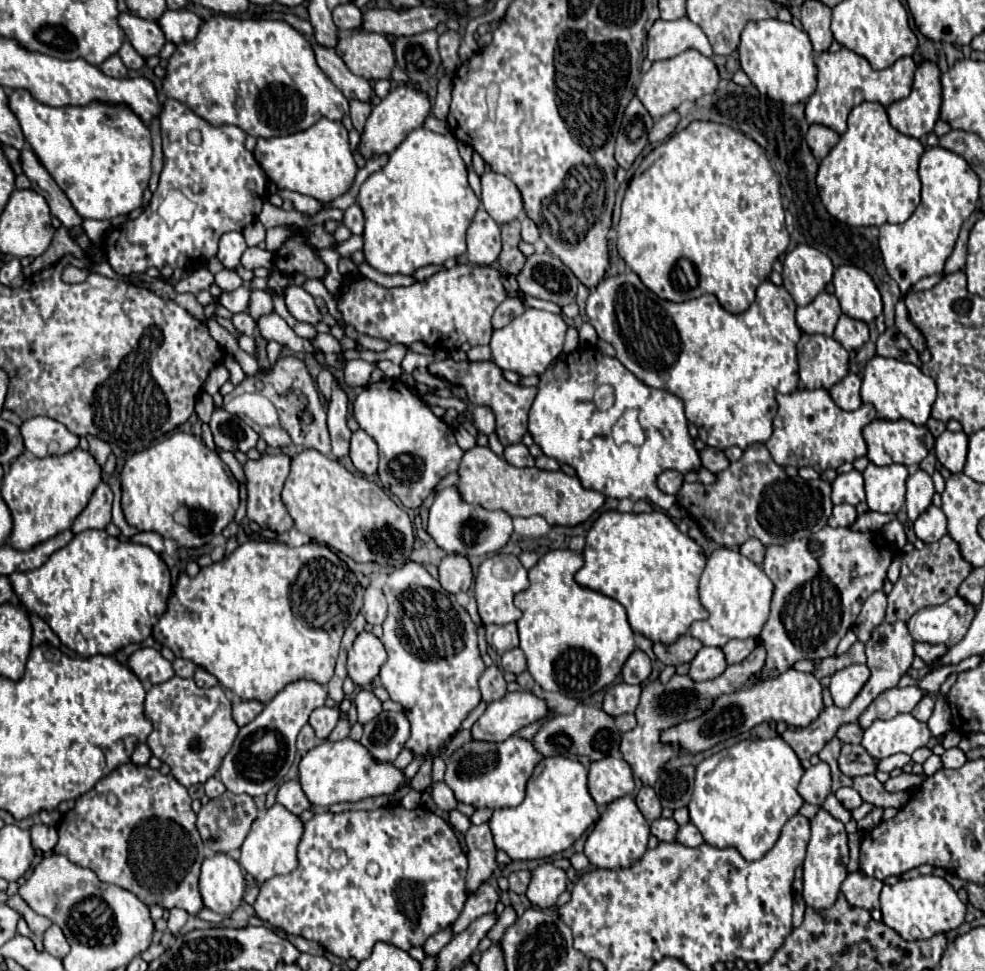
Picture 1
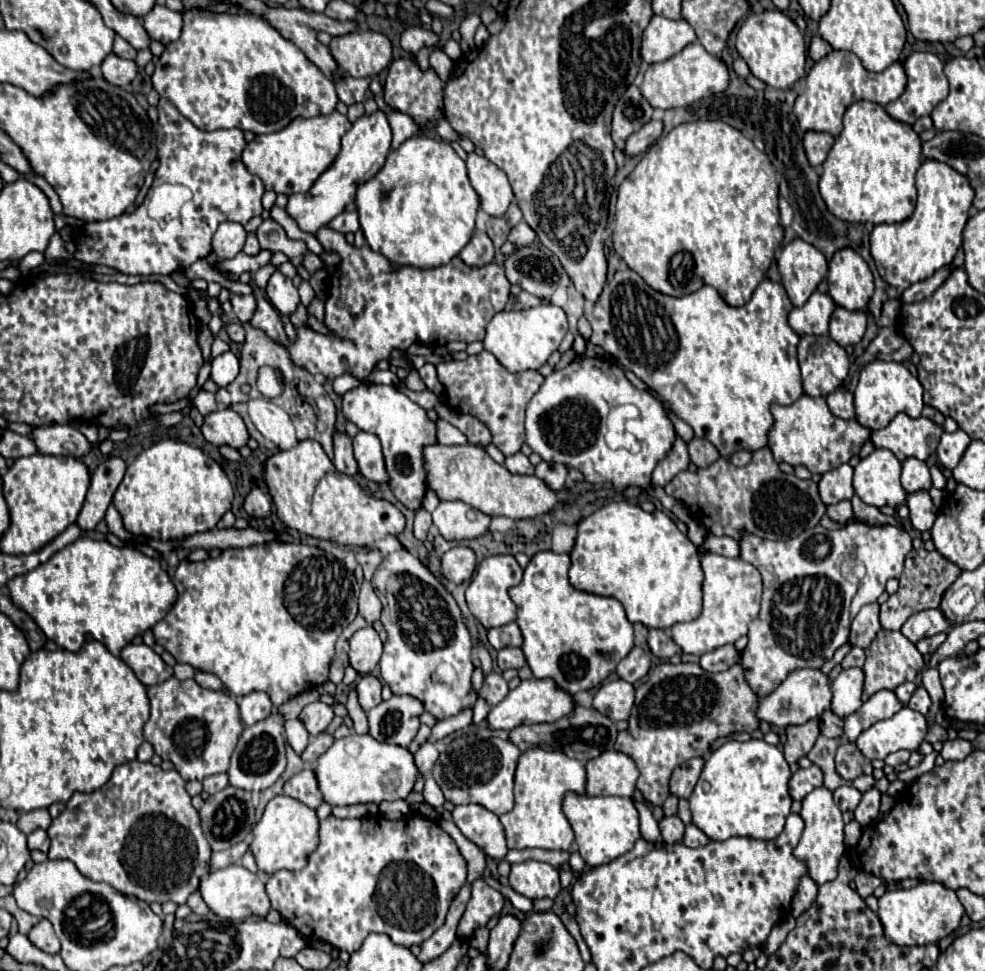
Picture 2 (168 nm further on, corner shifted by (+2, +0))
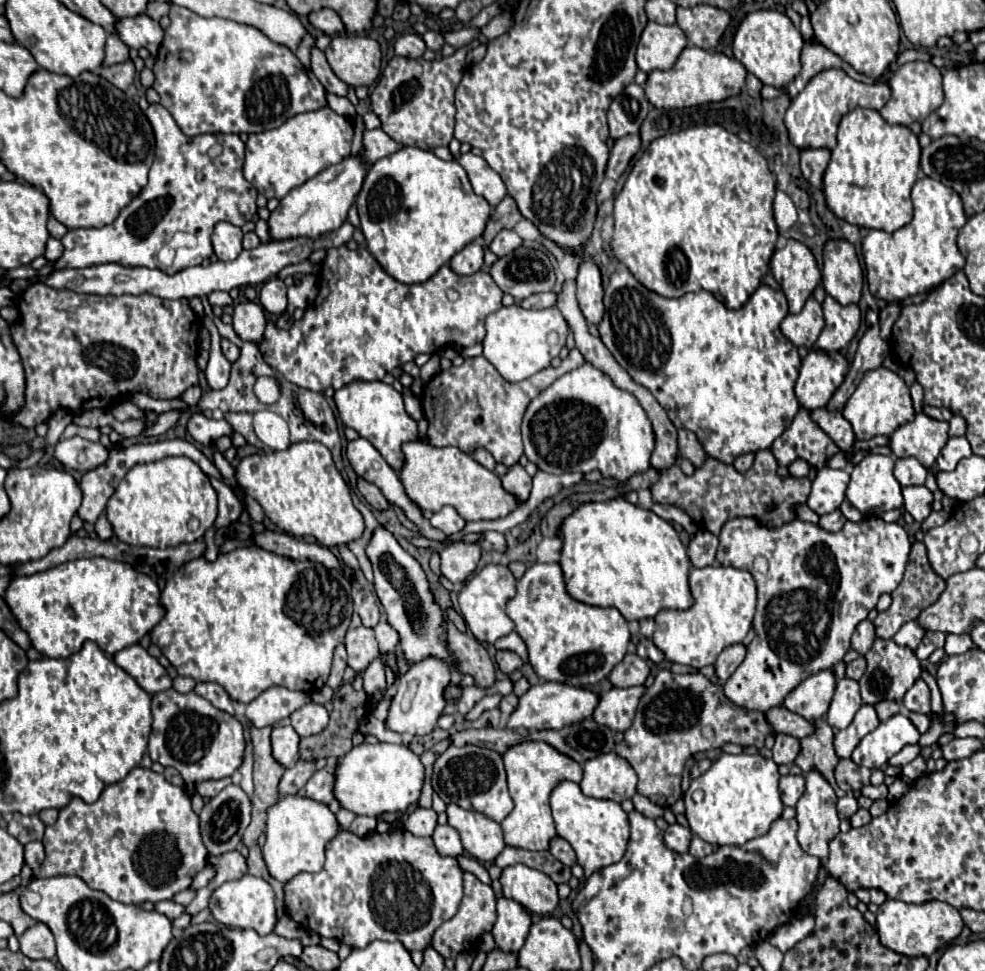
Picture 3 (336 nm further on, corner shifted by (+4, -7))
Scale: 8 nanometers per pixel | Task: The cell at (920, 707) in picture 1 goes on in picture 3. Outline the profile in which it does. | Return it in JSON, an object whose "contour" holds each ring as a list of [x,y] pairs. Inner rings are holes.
{"contour":[[[919,678],[905,694],[903,698],[903,708],[909,712],[919,712],[919,714],[929,714],[929,686],[925,684],[923,678]]]}

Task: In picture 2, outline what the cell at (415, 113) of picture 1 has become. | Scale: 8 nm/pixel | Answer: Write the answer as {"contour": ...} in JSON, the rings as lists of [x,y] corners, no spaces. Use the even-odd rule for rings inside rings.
{"contour":[[[377,111],[373,115],[363,115],[353,123],[353,127],[343,135],[341,151],[331,163],[329,169],[325,169],[315,185],[307,193],[293,193],[289,195],[289,203],[285,211],[289,217],[295,219],[301,231],[305,233],[317,233],[323,225],[327,225],[333,217],[345,211],[345,207],[355,199],[355,191],[361,183],[369,181],[385,163],[385,157],[391,147],[391,127],[387,121],[387,115],[383,111]]]}

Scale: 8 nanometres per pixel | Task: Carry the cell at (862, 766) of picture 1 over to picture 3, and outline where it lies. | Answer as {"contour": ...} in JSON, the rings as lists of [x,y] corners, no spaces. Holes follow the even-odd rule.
{"contour":[[[851,758],[839,760],[835,768],[837,786],[845,792],[859,792],[865,784],[869,784],[869,776],[871,776],[871,770],[855,764]]]}

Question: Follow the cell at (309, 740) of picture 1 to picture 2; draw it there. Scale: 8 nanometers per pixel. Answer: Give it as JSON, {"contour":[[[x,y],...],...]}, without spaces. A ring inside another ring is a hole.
{"contour":[[[299,719],[285,721],[285,735],[287,735],[287,741],[293,747],[293,751],[297,755],[301,755],[303,749],[307,747],[307,739],[309,739],[309,733],[307,733],[305,725]]]}

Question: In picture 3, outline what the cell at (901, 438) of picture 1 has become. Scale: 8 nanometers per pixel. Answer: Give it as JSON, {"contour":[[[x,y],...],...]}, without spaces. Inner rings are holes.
{"contour":[[[917,414],[915,420],[899,426],[889,438],[889,448],[895,458],[917,458],[925,468],[931,468],[941,448],[947,444],[947,422]]]}

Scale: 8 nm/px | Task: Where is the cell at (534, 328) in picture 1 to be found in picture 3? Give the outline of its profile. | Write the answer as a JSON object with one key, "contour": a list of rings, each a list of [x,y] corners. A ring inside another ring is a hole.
{"contour":[[[517,304],[501,308],[485,320],[487,336],[483,340],[483,356],[497,368],[507,382],[521,382],[547,368],[561,352],[567,338],[567,322],[563,314],[551,306],[543,310],[525,310]]]}

